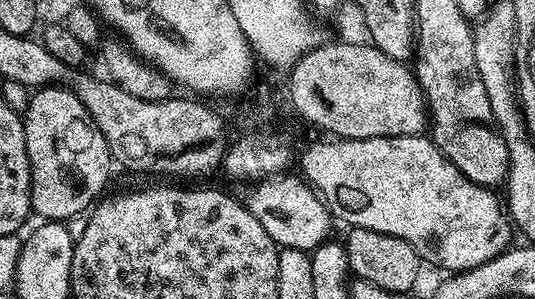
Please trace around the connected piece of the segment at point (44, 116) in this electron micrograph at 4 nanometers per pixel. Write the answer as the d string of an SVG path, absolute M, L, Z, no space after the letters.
M45 86L29 97L28 111L22 117L32 177L32 214L41 214L39 217L44 220L69 220L75 214L83 215L105 193L103 190L108 182L108 173L114 167L113 156L102 132L92 122L90 112L86 112L82 100L78 100L72 90Z

